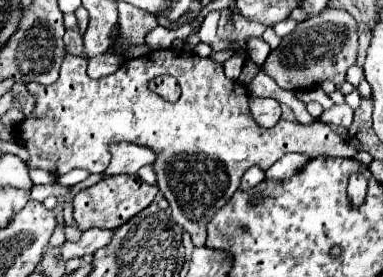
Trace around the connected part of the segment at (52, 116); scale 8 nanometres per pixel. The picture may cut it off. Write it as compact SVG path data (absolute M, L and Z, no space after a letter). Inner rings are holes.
M185 49L151 51L143 57L125 61L115 73L101 79L89 79L85 71L87 71L87 61L67 53L61 65L61 75L53 85L27 83L27 89L37 97L37 105L33 113L27 115L17 125L17 131L19 131L21 143L31 153L31 167L39 167L55 175L63 175L75 167L87 169L91 173L103 173L110 163L109 145L111 143L127 141L127 143L145 145L153 149L153 153L157 153L157 161L153 163L153 169L157 175L155 185L159 187L163 197L169 201L171 217L191 235L191 241L195 247L205 245L207 221L215 215L217 209L221 209L231 199L231 195L239 187L243 173L251 165L259 165L263 171L267 171L285 153L303 153L309 158L318 155L338 157L357 155L357 149L349 145L347 139L343 139L329 125L319 121L313 125L281 121L281 125L275 125L271 129L259 127L249 111L247 89L241 83L227 79L221 63L203 59ZM159 75L171 75L177 79L181 87L181 97L175 103L165 101L163 97L159 97L157 93L149 89L149 81Z

